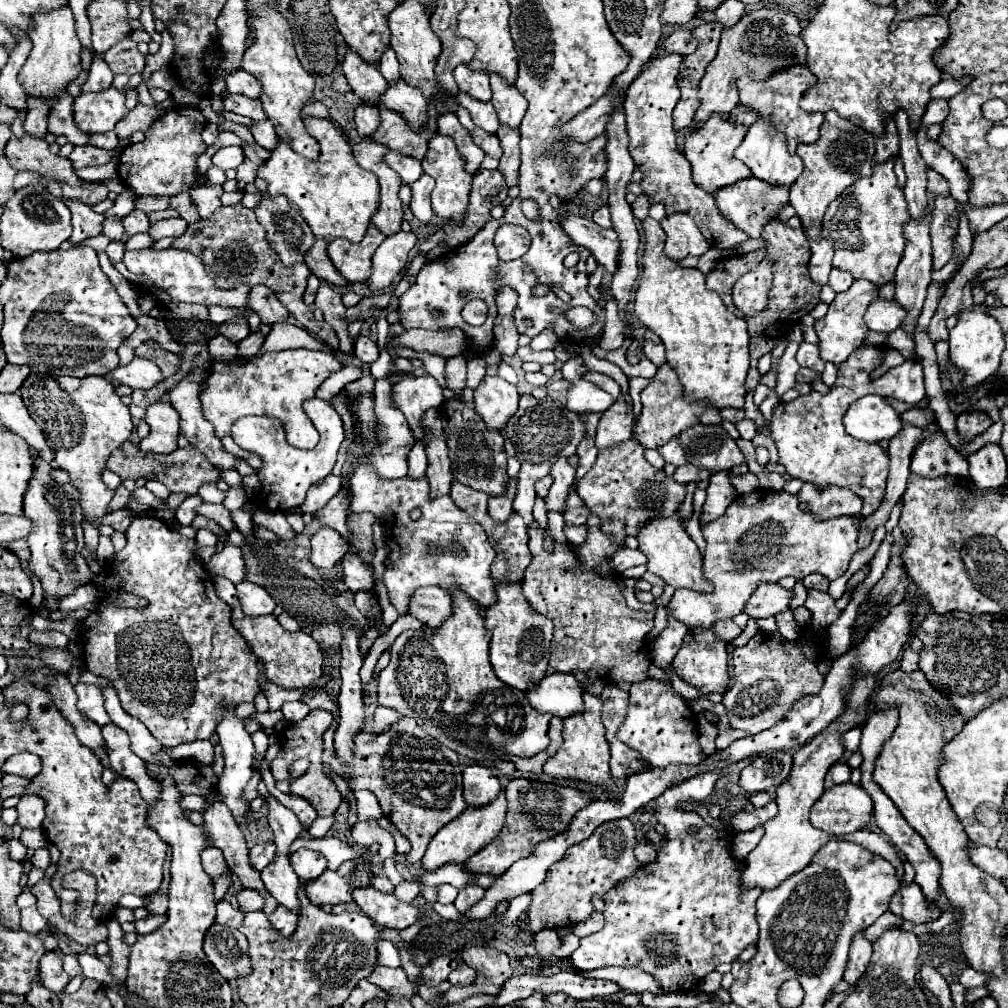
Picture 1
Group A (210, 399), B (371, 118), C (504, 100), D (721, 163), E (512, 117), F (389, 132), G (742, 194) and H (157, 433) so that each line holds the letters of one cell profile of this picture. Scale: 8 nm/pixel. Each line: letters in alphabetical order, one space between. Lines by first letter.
A
B
C E
D
F
G
H

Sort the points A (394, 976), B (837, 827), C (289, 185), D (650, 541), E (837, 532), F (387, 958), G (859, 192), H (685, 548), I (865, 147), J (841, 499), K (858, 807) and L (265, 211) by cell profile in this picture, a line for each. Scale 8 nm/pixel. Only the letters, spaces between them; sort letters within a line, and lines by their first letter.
A
B K
C
D H
E
F
G
I
J
L

